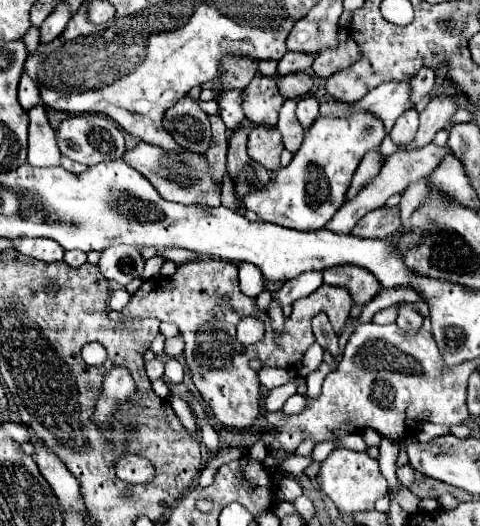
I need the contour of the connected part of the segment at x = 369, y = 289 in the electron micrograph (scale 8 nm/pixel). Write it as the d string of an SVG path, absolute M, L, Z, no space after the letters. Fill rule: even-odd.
M336 265L322 271L324 283L346 287L354 299L354 303L366 303L370 301L378 291L380 283L368 269L356 267L356 265Z

